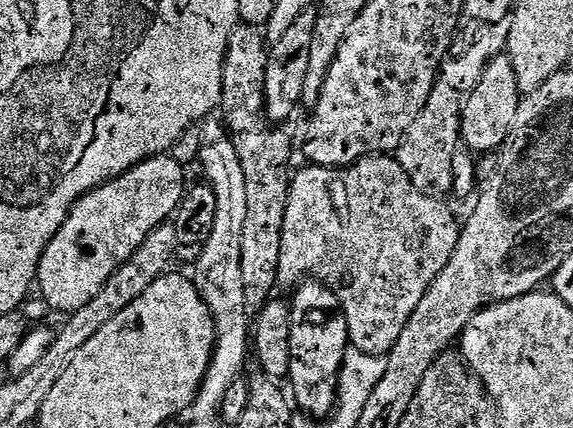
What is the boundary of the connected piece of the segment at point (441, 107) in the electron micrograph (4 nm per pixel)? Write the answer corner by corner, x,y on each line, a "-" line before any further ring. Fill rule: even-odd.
508,18
501,29
497,28
497,32
493,32
493,36
477,40
477,48
469,52
469,60
461,60
461,63
445,68
431,90
431,98
427,98
427,106
423,106
419,118
415,118
411,130
401,141
395,159
401,163
411,182
421,192
445,194
441,192
448,193
452,189
455,173
453,159
457,156
457,144
459,146
462,143
461,113
466,97
475,90
486,64
489,63
489,52
493,52
493,44
501,44
501,36
508,39
512,25
512,19

